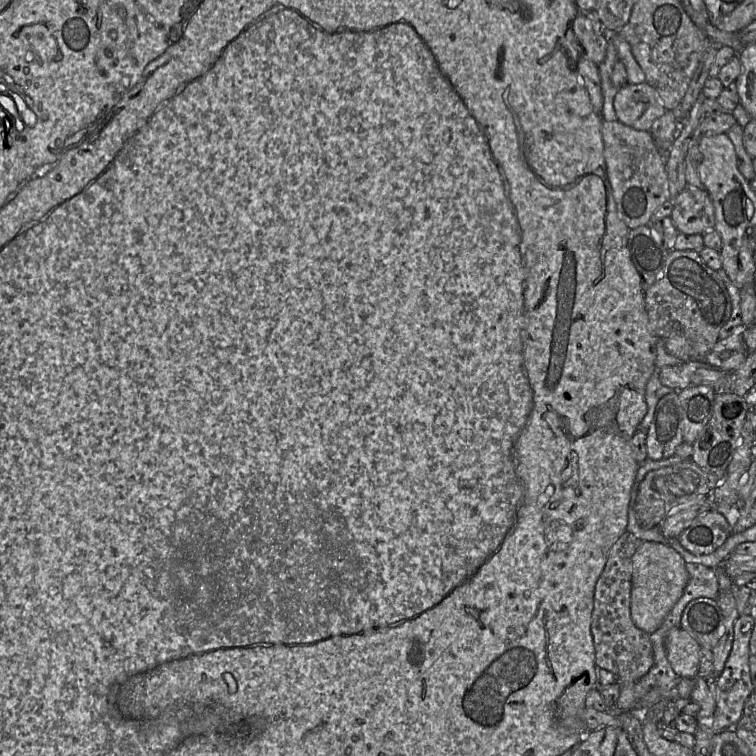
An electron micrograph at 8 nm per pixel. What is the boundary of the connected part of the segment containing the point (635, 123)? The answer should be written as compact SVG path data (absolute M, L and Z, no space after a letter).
M647 82L626 84L619 88L613 104L619 122L642 131L650 131L655 120L666 112L666 108L663 106L656 90Z

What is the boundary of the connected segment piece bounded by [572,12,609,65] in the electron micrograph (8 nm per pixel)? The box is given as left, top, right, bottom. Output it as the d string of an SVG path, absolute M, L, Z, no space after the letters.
M580 12L572 23L579 50L585 58L599 65L606 58L609 36L596 34L590 28L585 12Z

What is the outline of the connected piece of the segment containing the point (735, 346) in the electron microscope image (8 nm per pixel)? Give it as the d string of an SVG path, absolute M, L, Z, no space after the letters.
M732 333L719 340L704 357L703 362L721 370L731 372L739 368L748 355L748 348L742 333Z

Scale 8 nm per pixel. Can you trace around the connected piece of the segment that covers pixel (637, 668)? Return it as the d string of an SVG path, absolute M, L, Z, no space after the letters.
M625 531L610 548L604 569L594 589L591 634L595 648L595 664L598 668L612 672L621 683L639 681L654 664L650 635L634 625L630 614L631 558L642 542Z

